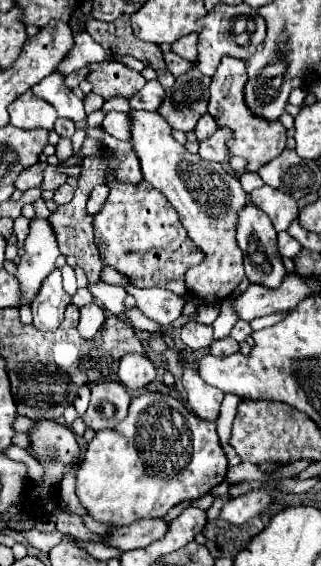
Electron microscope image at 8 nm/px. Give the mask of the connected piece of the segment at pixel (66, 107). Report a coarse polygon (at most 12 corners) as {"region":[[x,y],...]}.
{"region":[[59,72],[45,76],[33,92],[47,100],[61,118],[87,120],[83,100]]}

